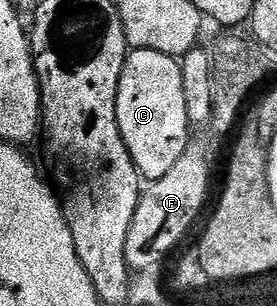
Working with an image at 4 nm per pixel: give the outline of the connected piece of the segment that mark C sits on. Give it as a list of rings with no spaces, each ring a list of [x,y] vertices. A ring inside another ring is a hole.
[[[132,49],[119,78],[117,117],[121,137],[138,172],[149,182],[163,178],[191,143],[180,63],[172,56],[159,54],[159,50]]]

